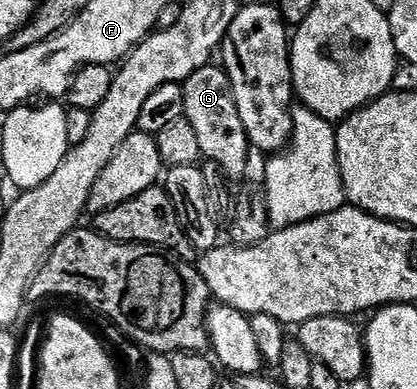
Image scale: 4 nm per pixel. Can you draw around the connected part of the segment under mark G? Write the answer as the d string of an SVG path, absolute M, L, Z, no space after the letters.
M208 65L197 69L184 81L185 117L197 133L197 142L201 144L201 156L208 163L221 165L228 180L235 181L247 171L247 154L253 148L241 125L241 113L237 113L237 101L233 97L233 85L227 72L219 65Z

